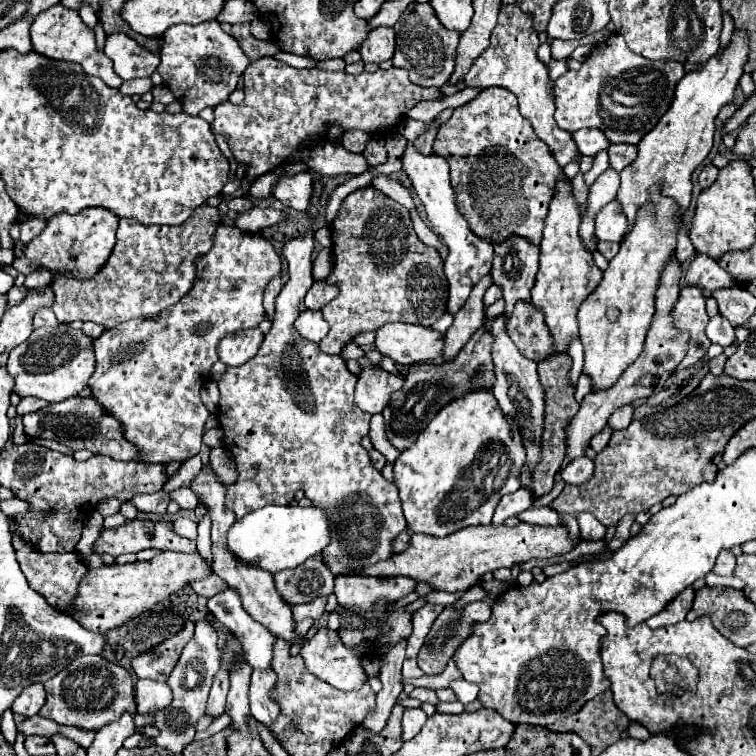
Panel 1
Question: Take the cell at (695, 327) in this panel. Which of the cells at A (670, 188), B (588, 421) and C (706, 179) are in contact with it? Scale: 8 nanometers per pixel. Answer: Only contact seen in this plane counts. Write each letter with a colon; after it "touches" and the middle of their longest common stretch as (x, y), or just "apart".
A: apart
B: touches (680, 328)
C: apart

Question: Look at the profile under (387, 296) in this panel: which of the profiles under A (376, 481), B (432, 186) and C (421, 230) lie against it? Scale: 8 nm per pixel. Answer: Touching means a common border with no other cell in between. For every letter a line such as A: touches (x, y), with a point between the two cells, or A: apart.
A: touches (326, 352)
B: touches (446, 285)
C: touches (421, 240)

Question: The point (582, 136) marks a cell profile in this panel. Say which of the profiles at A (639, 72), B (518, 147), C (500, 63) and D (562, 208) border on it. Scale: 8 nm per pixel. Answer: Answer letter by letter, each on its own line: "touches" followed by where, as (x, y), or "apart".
A: touches (595, 128)
B: apart
C: touches (575, 144)
D: apart

